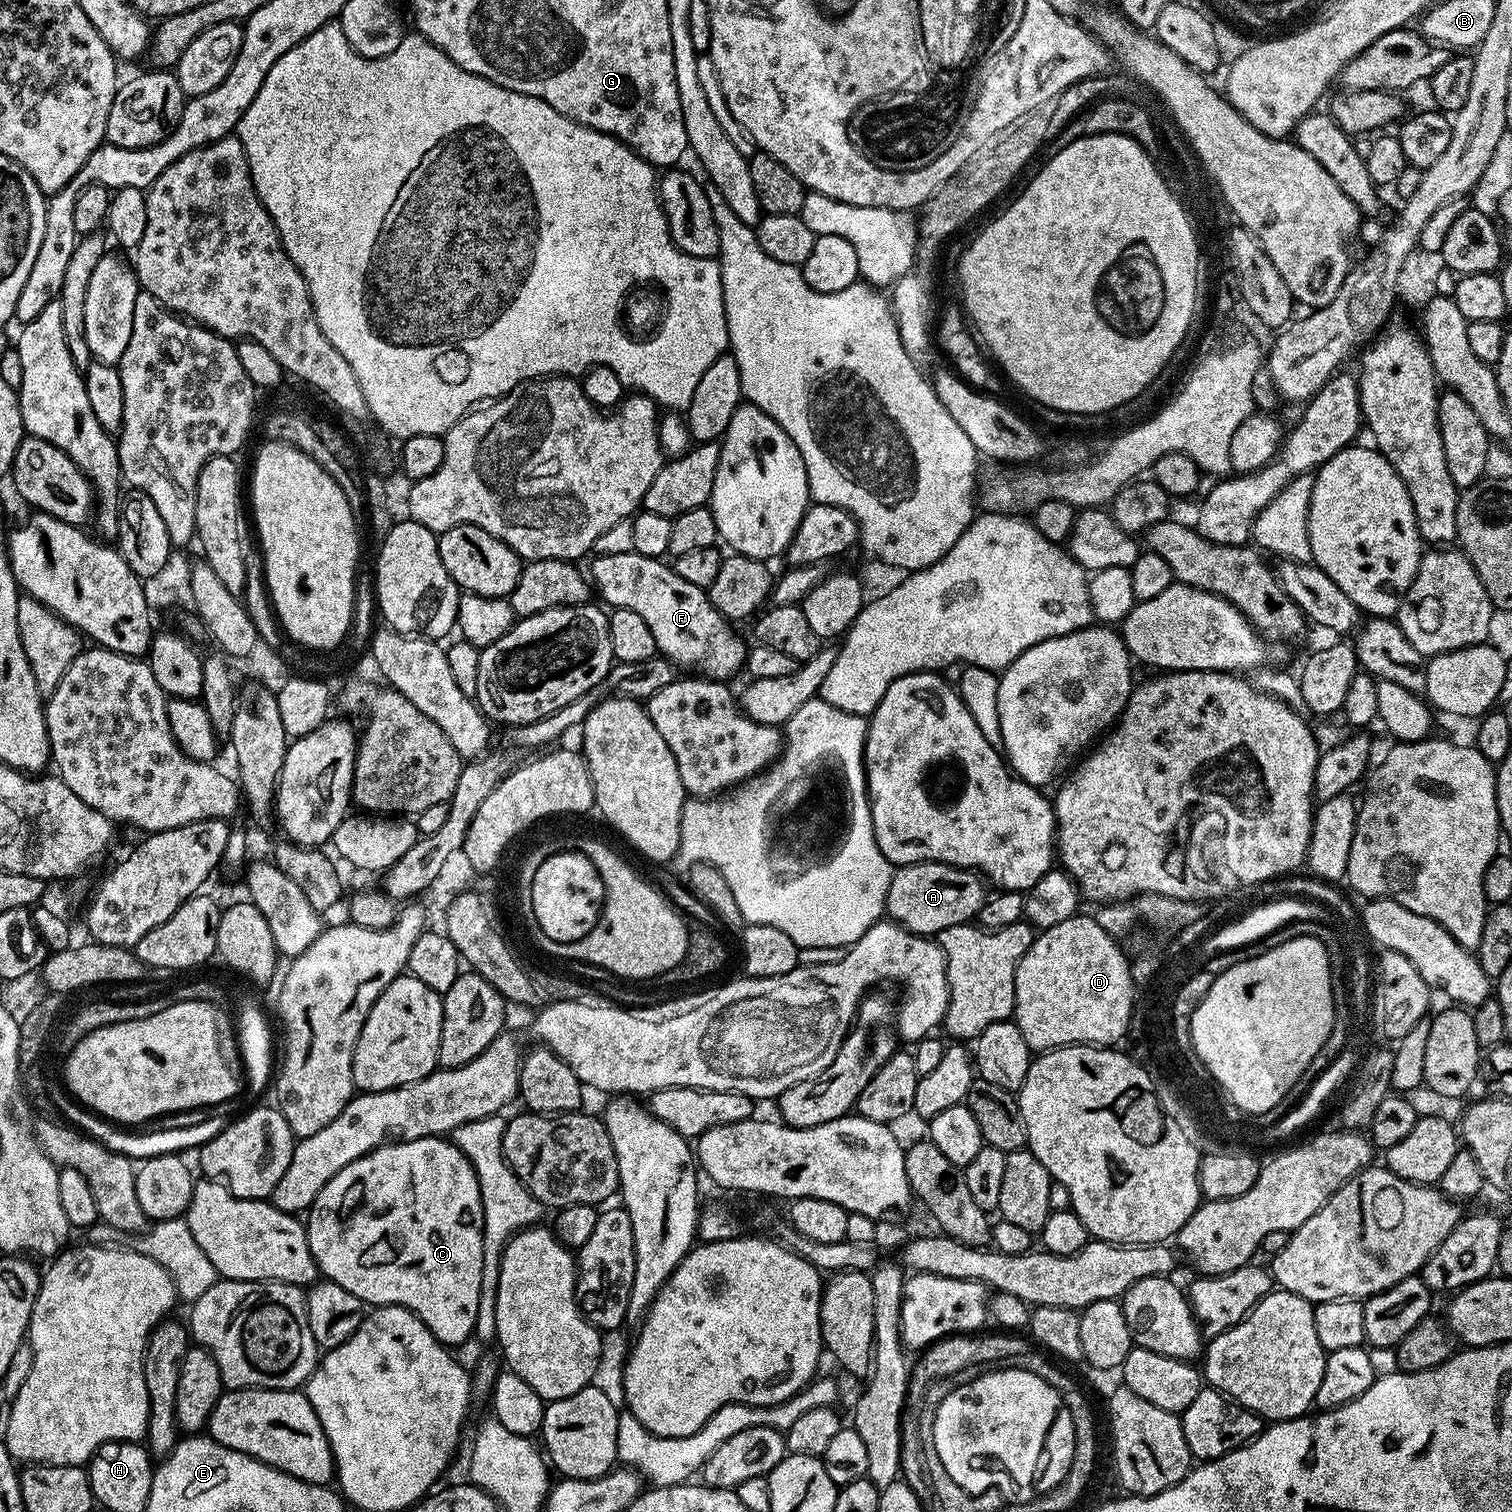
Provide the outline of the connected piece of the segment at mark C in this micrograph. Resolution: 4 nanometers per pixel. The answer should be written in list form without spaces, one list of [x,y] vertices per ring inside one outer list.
[[[424,1136],[419,1142],[385,1142],[374,1152],[367,1152],[363,1158],[350,1162],[348,1168],[338,1170],[318,1194],[311,1208],[307,1209],[306,1227],[310,1254],[316,1259],[317,1269],[327,1279],[338,1282],[342,1290],[358,1294],[358,1298],[368,1306],[397,1304],[399,1308],[408,1308],[434,1334],[434,1338],[445,1346],[460,1344],[463,1340],[471,1341],[475,1330],[475,1319],[478,1318],[478,1298],[482,1281],[483,1264],[483,1202],[479,1190],[475,1168],[454,1143],[446,1142],[444,1136]]]

